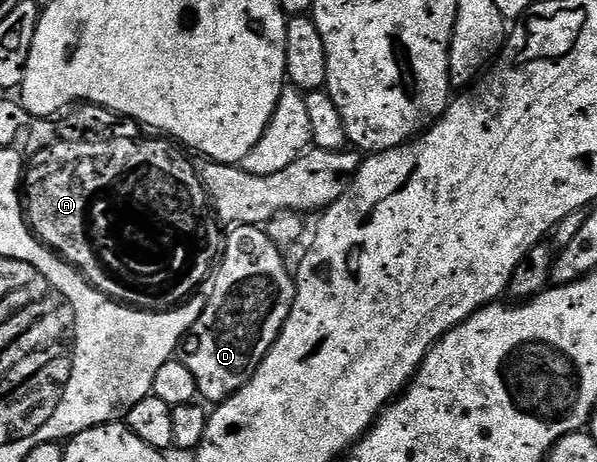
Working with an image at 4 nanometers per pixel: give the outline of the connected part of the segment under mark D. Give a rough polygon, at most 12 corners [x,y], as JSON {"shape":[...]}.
{"shape":[[226,234],[215,286],[183,338],[198,396],[255,374],[295,302],[284,250]]}

